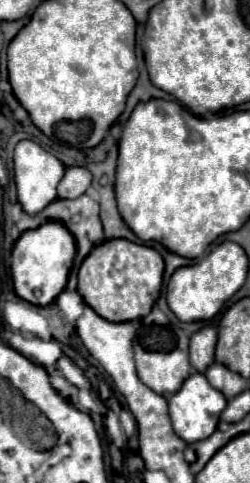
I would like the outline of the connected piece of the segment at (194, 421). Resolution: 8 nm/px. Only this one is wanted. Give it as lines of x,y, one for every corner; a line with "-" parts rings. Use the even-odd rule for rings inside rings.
201,372
191,374
183,382
183,386
169,398
169,414
171,414
171,422
173,422
175,434
179,438
183,438
187,444
193,444
193,442
209,438
217,428
219,414
223,412
225,404
227,404
225,396
219,390
211,388
211,384
207,384
207,378

